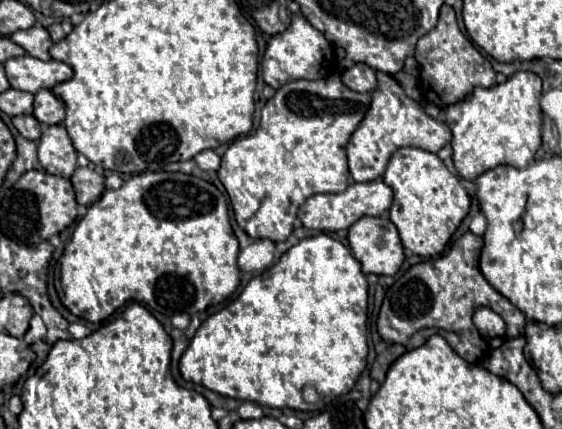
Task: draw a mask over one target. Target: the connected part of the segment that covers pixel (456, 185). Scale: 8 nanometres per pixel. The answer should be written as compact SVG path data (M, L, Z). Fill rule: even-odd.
M417 147L397 149L387 165L383 181L393 189L389 219L397 225L403 247L421 257L442 254L451 235L469 213L469 195L461 181L435 153Z

